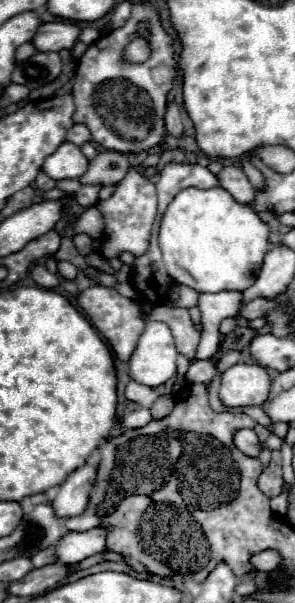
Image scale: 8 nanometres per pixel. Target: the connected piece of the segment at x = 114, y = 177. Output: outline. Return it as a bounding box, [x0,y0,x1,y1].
[79,150,129,186]

